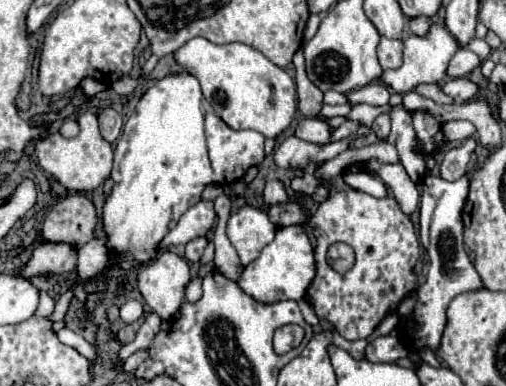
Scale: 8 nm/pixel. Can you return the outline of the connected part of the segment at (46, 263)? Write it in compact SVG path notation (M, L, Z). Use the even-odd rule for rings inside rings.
M41 243L27 263L21 269L23 277L33 277L39 273L69 273L75 269L77 251L65 243Z

